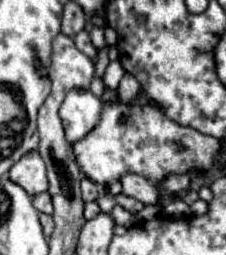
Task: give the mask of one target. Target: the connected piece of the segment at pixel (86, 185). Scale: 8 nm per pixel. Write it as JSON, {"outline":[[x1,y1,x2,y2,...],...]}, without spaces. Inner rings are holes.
{"outline":[[82,179,80,187,82,187,82,199,84,201,96,201,98,199,98,185,94,181]]}

